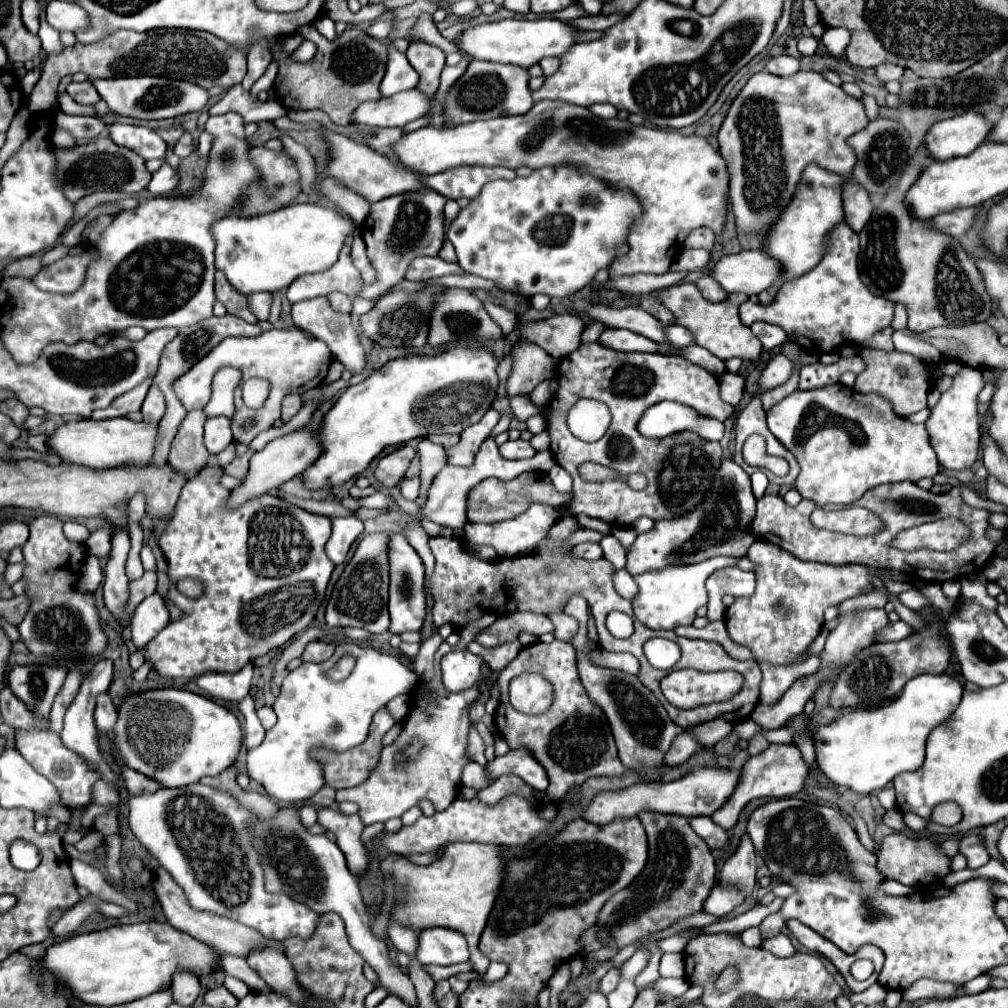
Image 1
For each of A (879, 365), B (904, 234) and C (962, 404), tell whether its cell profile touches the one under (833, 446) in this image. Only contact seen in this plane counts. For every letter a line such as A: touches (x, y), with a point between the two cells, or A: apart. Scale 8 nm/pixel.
A: touches (882, 397)
B: apart
C: touches (932, 446)

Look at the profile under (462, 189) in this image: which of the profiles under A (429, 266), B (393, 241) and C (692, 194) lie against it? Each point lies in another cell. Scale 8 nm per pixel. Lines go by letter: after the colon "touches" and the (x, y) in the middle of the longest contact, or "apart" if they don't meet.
A: apart
B: touches (436, 191)
C: touches (466, 165)

